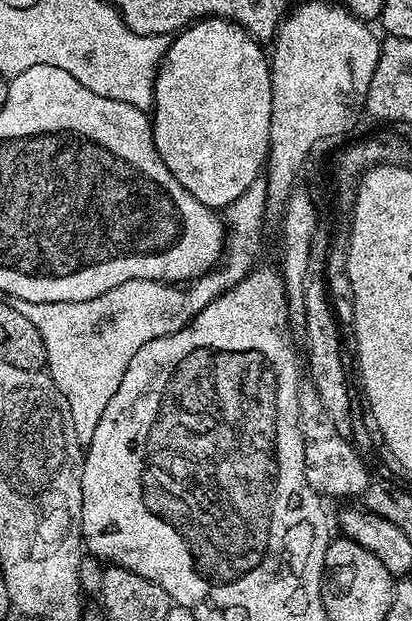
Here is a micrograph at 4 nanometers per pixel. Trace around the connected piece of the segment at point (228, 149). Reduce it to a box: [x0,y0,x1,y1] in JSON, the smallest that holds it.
[153,16,271,208]

